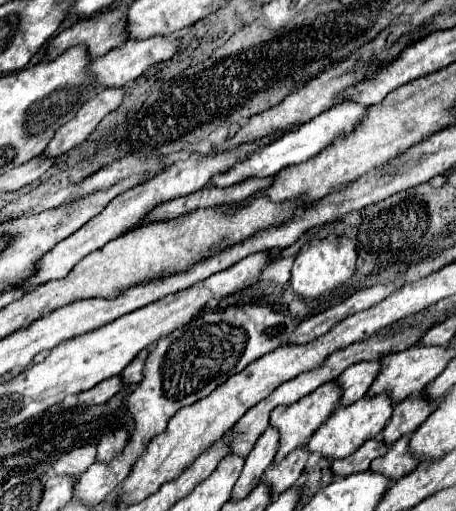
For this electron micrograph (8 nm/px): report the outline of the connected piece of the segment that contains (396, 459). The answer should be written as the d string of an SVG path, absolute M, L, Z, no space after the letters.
M409 436L399 438L385 456L373 460L369 470L387 476L391 482L397 482L399 478L411 474L417 468L419 460L407 452L407 444L409 444Z

